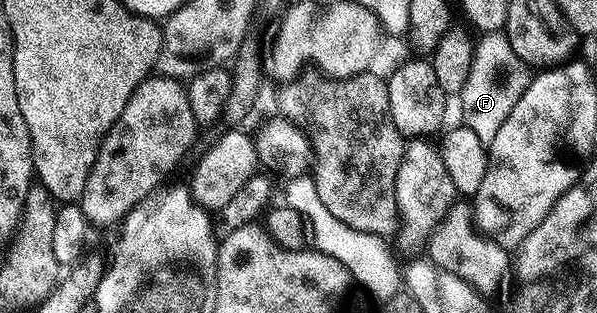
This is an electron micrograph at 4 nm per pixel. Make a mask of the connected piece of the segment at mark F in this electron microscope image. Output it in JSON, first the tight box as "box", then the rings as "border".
{"box":[458,30,532,144],"border":[[[502,30],[482,34],[476,40],[472,52],[472,63],[468,69],[467,79],[460,84],[458,90],[460,122],[471,129],[479,141],[489,144],[511,113],[511,109],[515,107],[515,102],[519,101],[519,97],[526,91],[532,74],[529,65],[522,62],[511,48],[511,43],[507,41]]]}

